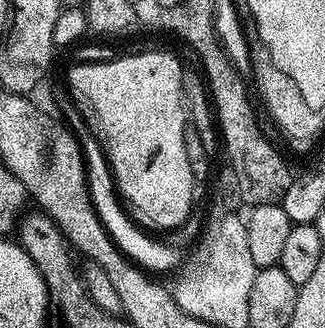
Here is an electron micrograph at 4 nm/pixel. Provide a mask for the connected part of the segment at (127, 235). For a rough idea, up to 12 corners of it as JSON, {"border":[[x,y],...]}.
{"border":[[63,81],[51,97],[82,150],[89,199],[130,260],[155,275],[184,262],[123,211],[101,143]]}

